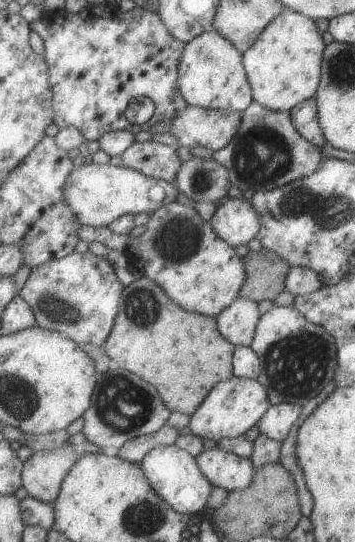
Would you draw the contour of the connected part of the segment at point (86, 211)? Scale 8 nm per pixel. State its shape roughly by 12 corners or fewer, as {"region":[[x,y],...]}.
{"region":[[113,163],[62,190],[80,223],[111,225],[175,201],[175,183]]}

